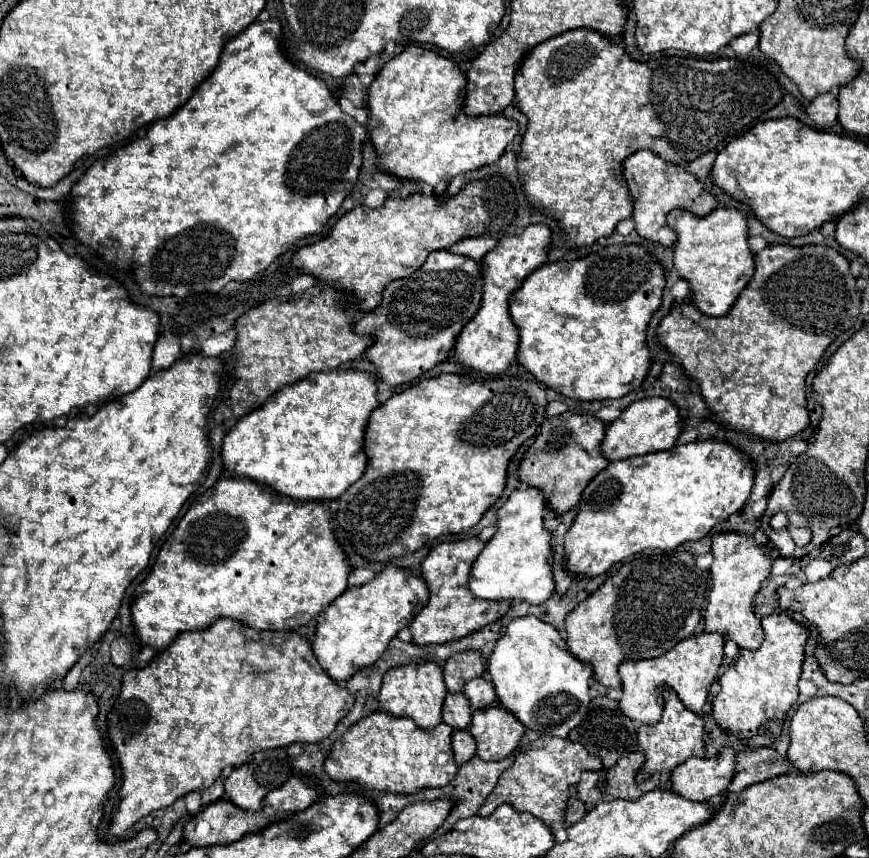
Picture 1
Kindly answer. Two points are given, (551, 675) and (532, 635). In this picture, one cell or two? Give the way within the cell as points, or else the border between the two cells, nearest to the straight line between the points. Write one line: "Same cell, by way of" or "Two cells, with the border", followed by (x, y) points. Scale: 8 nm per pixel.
Same cell, by way of (552, 675)

